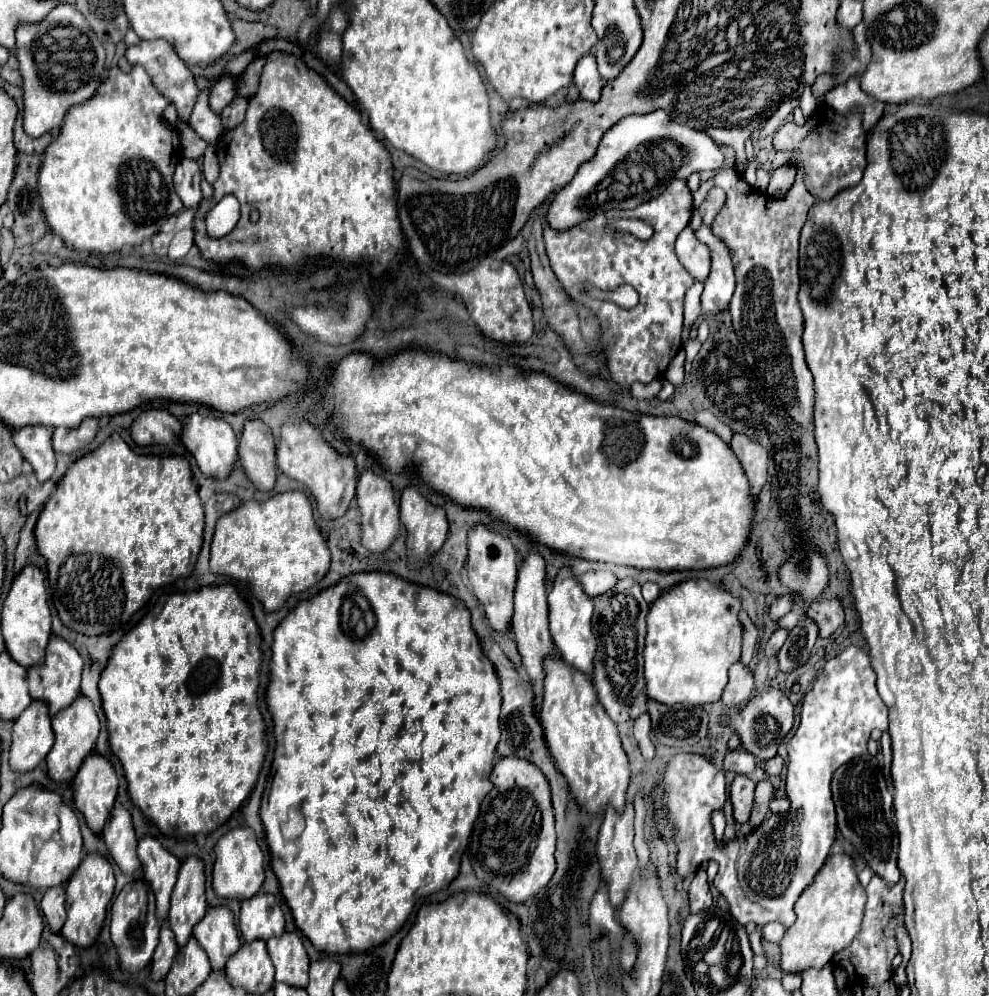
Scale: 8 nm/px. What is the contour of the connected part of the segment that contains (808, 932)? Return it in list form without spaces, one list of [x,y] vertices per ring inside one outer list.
[[[831,855],[815,881],[801,893],[795,903],[797,921],[781,939],[781,959],[775,967],[781,973],[803,973],[809,967],[823,969],[831,957],[851,945],[859,933],[865,911],[865,889],[859,885],[853,861],[849,855]]]

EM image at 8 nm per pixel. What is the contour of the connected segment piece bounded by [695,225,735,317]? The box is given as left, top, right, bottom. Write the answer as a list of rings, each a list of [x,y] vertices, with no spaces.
[[[701,225],[695,231],[695,237],[701,243],[705,243],[711,251],[711,273],[705,281],[705,291],[701,297],[703,317],[705,317],[705,315],[715,315],[729,307],[731,295],[735,291],[735,275],[727,245],[721,243],[719,237],[715,237],[707,225]]]

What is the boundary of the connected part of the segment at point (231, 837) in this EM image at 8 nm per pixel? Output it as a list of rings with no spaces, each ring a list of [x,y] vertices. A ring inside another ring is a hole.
[[[237,827],[223,835],[215,845],[215,867],[213,867],[213,891],[223,899],[249,899],[259,893],[263,885],[263,853],[249,827]]]

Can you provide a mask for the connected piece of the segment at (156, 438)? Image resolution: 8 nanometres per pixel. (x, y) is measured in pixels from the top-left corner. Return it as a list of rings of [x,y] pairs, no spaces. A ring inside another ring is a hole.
[[[165,409],[145,411],[131,427],[131,437],[137,445],[169,445],[179,441],[181,421]]]

